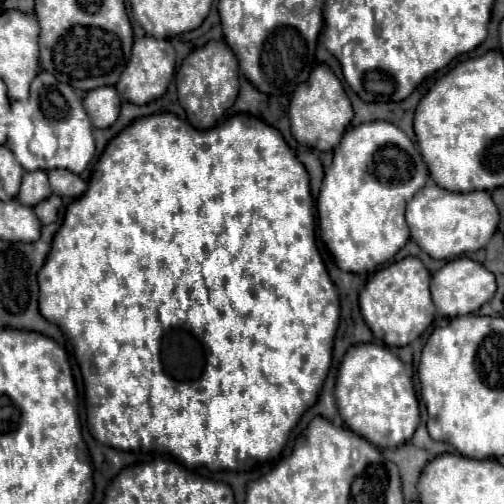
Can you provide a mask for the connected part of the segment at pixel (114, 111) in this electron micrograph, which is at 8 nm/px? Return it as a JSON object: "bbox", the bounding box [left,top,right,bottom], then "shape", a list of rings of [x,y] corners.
{"bbox":[83,86,121,128],"shape":[[[101,86],[97,90],[89,90],[83,104],[95,128],[109,128],[117,120],[121,108],[121,100],[113,86]]]}

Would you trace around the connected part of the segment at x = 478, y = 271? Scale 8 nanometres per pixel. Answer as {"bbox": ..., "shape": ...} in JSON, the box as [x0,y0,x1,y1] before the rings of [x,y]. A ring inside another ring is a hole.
{"bbox":[431,258,495,318],"shape":[[[457,258],[447,262],[441,270],[437,270],[431,278],[431,296],[437,312],[447,318],[465,316],[477,312],[483,304],[487,304],[495,294],[495,276],[479,262],[469,258]]]}

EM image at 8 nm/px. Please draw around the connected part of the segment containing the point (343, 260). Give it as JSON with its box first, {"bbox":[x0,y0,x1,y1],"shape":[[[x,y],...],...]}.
{"bbox":[317,122,427,272],"shape":[[[367,122],[349,128],[335,148],[333,164],[325,172],[321,192],[317,198],[317,214],[321,240],[335,258],[335,264],[345,272],[373,272],[383,262],[391,260],[409,240],[405,222],[405,204],[427,182],[427,166],[411,142],[411,138],[391,122]]]}

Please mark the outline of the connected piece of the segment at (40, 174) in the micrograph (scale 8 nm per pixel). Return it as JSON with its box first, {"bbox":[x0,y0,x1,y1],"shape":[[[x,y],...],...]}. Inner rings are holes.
{"bbox":[19,170,51,206],"shape":[[[35,170],[35,172],[27,172],[23,176],[23,184],[21,184],[21,190],[19,190],[19,200],[25,204],[25,206],[37,206],[39,202],[43,202],[45,198],[51,196],[51,190],[49,190],[49,180],[47,180],[47,174],[43,170]]]}

